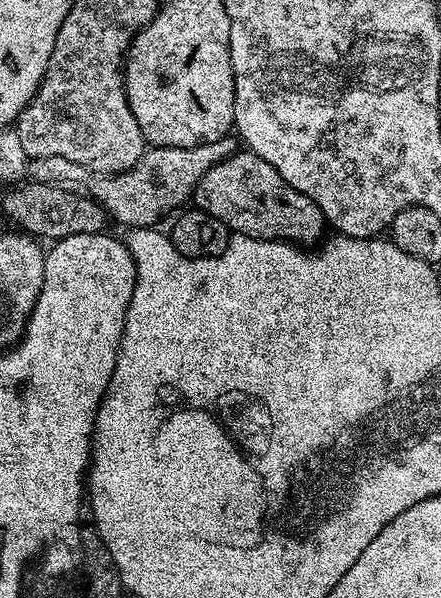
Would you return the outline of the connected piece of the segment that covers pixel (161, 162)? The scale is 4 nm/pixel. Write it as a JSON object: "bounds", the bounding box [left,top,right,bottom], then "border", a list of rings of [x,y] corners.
{"bounds":[28,136,237,228],"border":[[[228,136],[193,148],[169,148],[168,146],[147,148],[144,149],[141,160],[137,160],[137,164],[133,164],[131,170],[112,175],[94,174],[83,165],[76,164],[65,157],[39,157],[28,163],[28,175],[34,182],[53,184],[54,187],[65,188],[66,191],[89,195],[97,200],[97,204],[104,206],[108,215],[114,221],[116,218],[123,228],[133,226],[155,228],[160,225],[159,221],[166,214],[174,215],[176,211],[186,207],[192,201],[197,184],[205,176],[205,172],[213,168],[213,164],[221,164],[221,160],[236,153],[237,142],[235,146],[234,141],[236,142],[234,137]]]}

